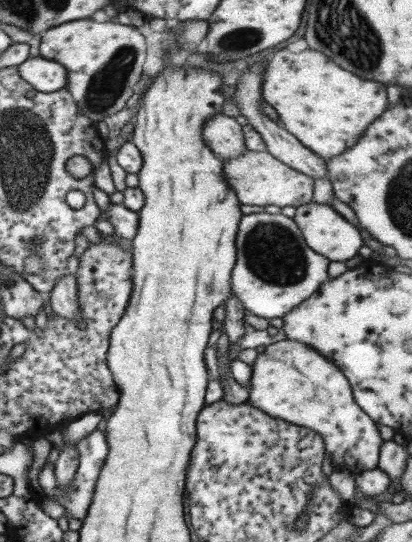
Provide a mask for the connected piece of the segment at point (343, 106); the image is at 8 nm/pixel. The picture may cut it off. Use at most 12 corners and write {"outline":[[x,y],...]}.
{"outline":[[311,49],[276,51],[262,98],[325,159],[389,105]]}

